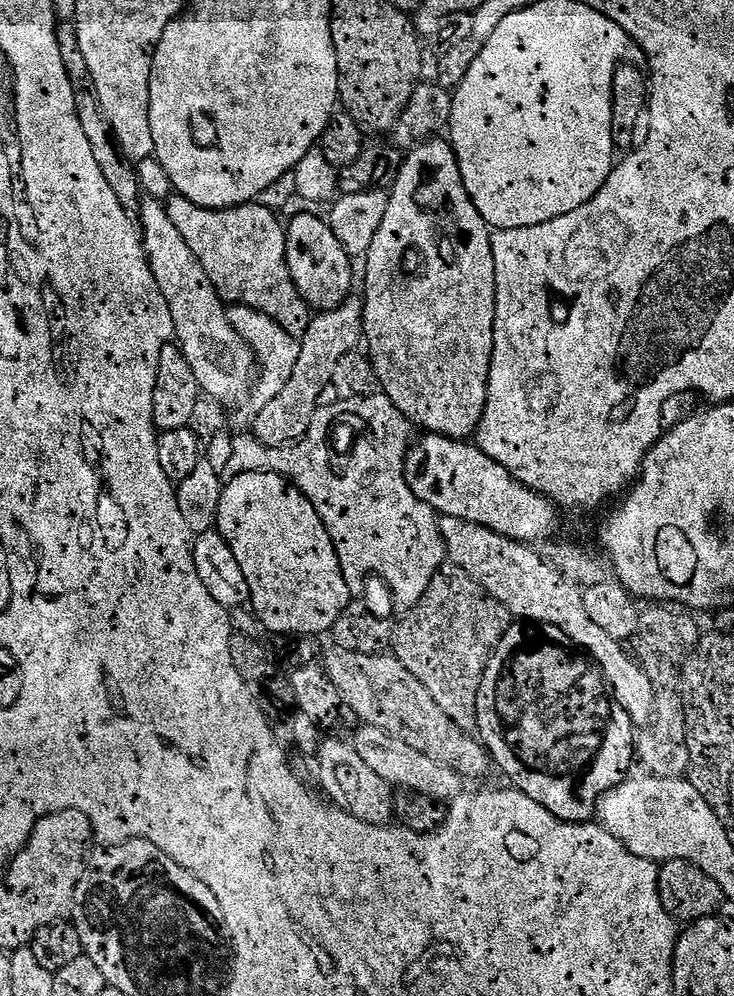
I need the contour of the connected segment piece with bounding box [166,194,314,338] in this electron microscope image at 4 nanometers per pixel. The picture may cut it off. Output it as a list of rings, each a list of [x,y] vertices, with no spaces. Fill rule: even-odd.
[[[173,195],[166,207],[182,230],[182,238],[210,274],[229,305],[245,304],[266,313],[294,338],[303,337],[312,324],[313,309],[298,290],[288,265],[288,234],[285,225],[264,202],[239,204],[237,208],[203,208],[184,196]]]

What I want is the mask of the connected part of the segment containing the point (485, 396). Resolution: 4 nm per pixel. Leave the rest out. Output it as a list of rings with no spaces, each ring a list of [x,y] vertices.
[[[402,166],[402,170],[398,174],[396,183],[391,185],[390,195],[388,197],[388,209],[386,210],[386,218],[382,220],[382,226],[378,228],[378,234],[374,236],[374,242],[370,246],[366,263],[368,263],[368,290],[364,294],[364,334],[363,339],[366,344],[372,347],[370,351],[370,359],[376,365],[376,373],[380,376],[380,386],[383,395],[390,398],[390,402],[394,402],[394,406],[398,406],[398,410],[402,410],[402,414],[410,422],[421,424],[428,434],[437,434],[439,436],[448,436],[452,440],[468,440],[477,435],[480,424],[484,421],[487,406],[490,403],[490,385],[492,383],[492,355],[495,354],[496,341],[498,339],[498,269],[494,262],[494,250],[492,249],[493,229],[488,227],[488,224],[482,218],[482,214],[478,210],[478,206],[474,206],[474,202],[470,198],[470,194],[466,190],[466,182],[448,182],[448,172],[432,172],[432,166]]]

